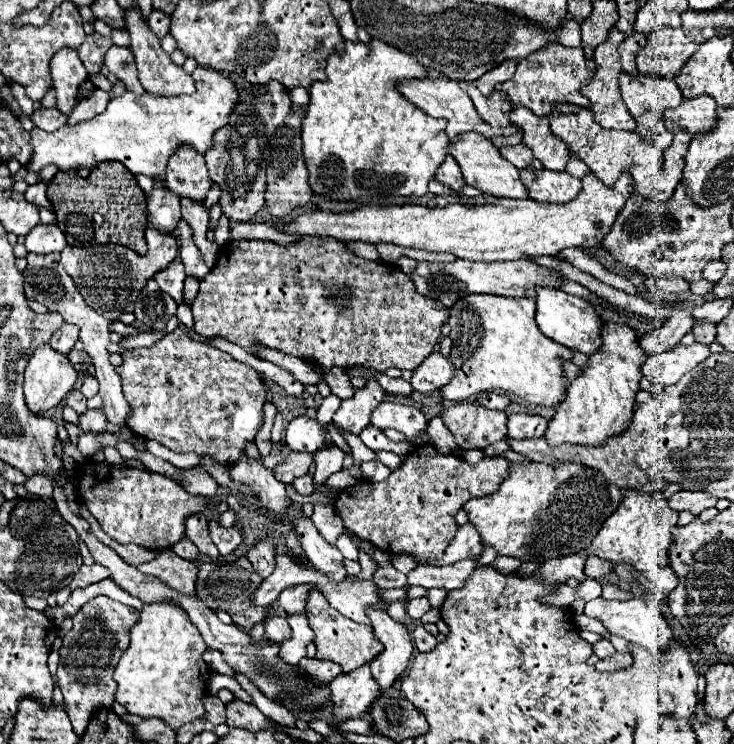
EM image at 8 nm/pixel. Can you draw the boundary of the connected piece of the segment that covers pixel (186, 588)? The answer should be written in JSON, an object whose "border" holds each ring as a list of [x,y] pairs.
{"border":[[[162,551],[156,555],[154,561],[138,565],[142,573],[156,575],[168,587],[174,587],[178,593],[198,599],[196,595],[196,565],[178,557],[174,551]]]}

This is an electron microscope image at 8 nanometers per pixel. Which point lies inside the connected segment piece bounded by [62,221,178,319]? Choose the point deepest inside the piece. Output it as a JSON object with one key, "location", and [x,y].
{"location":[109,276]}

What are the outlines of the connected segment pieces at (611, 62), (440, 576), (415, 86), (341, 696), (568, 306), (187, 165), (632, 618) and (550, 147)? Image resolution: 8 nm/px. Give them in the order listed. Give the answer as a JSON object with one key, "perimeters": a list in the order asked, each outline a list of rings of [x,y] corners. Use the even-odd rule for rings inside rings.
{"perimeters":[[[[612,27],[610,33],[608,33],[608,39],[596,47],[596,53],[594,53],[594,59],[596,59],[596,65],[598,65],[598,75],[592,79],[592,83],[588,87],[584,87],[584,95],[592,101],[592,113],[594,113],[594,119],[602,125],[602,127],[608,127],[608,129],[626,129],[626,131],[632,131],[636,129],[636,123],[634,123],[634,117],[628,113],[628,109],[624,107],[624,101],[620,97],[620,89],[618,89],[618,75],[620,75],[620,53],[618,53],[618,45],[620,41],[624,41],[624,31],[620,31],[618,27]]],[[[478,559],[458,561],[452,565],[418,565],[412,573],[408,573],[408,585],[422,585],[424,589],[442,587],[442,589],[458,589],[464,585],[464,579],[474,573],[478,567]]],[[[410,79],[410,81],[400,81],[398,85],[400,93],[408,97],[408,101],[412,101],[416,107],[420,107],[424,113],[428,113],[430,117],[444,117],[447,119],[446,134],[450,141],[454,141],[460,135],[468,133],[468,131],[478,131],[484,137],[492,139],[496,136],[516,135],[520,129],[516,125],[510,127],[492,127],[488,123],[484,123],[474,107],[474,103],[468,99],[468,93],[460,87],[458,81],[444,81],[444,79]]],[[[368,663],[356,667],[350,673],[340,673],[332,683],[332,703],[338,719],[356,719],[360,713],[370,709],[370,705],[382,695],[380,685],[372,679]]],[[[536,287],[536,293],[538,293],[536,295],[536,323],[546,337],[550,337],[552,341],[556,341],[564,347],[578,349],[586,355],[592,355],[600,349],[600,345],[602,345],[600,317],[586,299],[568,295],[554,287]]],[[[180,145],[168,161],[166,183],[180,197],[204,201],[208,189],[212,187],[204,155],[190,145]]],[[[602,597],[598,599],[592,599],[586,603],[586,609],[584,613],[588,617],[596,617],[604,623],[604,627],[610,631],[610,633],[616,633],[620,637],[624,637],[626,641],[632,641],[652,653],[660,653],[660,651],[666,651],[670,639],[672,639],[672,629],[670,625],[666,623],[666,617],[652,617],[648,615],[648,605],[646,601],[642,599],[628,599],[628,601],[606,601]]],[[[514,107],[510,119],[524,131],[524,143],[532,147],[534,157],[540,159],[546,169],[564,171],[570,151],[568,145],[550,131],[548,117],[538,117],[526,107]]]]}

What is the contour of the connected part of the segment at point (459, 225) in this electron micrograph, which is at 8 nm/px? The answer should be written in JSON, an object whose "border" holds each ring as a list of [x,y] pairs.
{"border":[[[624,171],[618,181],[612,185],[612,187],[606,187],[600,179],[596,179],[596,175],[592,173],[586,173],[584,179],[582,179],[582,191],[568,203],[538,203],[534,199],[498,199],[494,205],[464,205],[464,203],[454,203],[454,205],[446,205],[444,209],[440,207],[424,207],[424,205],[386,205],[386,207],[378,207],[378,205],[362,205],[354,211],[348,211],[348,213],[332,213],[332,211],[322,211],[322,209],[314,209],[314,211],[302,211],[294,221],[290,223],[284,223],[284,221],[278,221],[274,225],[276,231],[280,233],[286,233],[286,235],[326,235],[326,237],[336,237],[340,241],[366,241],[366,243],[394,243],[394,245],[400,245],[400,247],[410,247],[410,249],[424,249],[424,251],[436,251],[436,253],[452,253],[460,259],[468,259],[468,261],[516,261],[516,259],[522,259],[522,257],[536,257],[536,255],[556,255],[560,249],[566,249],[566,247],[582,247],[582,249],[592,249],[596,245],[600,245],[602,237],[610,231],[618,211],[624,207],[626,199],[632,195],[634,191],[634,181],[632,181],[632,175],[628,171]]]}

